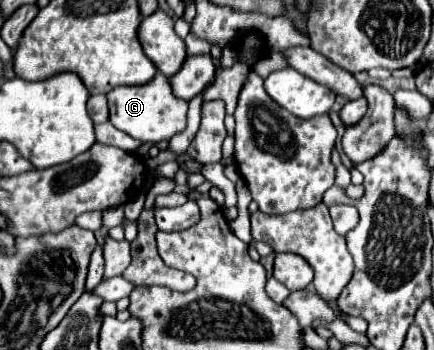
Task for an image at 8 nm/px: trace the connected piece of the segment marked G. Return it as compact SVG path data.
M157 73L149 83L135 85L135 87L115 87L107 93L109 103L109 121L143 143L159 143L169 141L175 133L185 129L185 115L187 115L187 101L175 97L171 93L169 79L163 73Z

